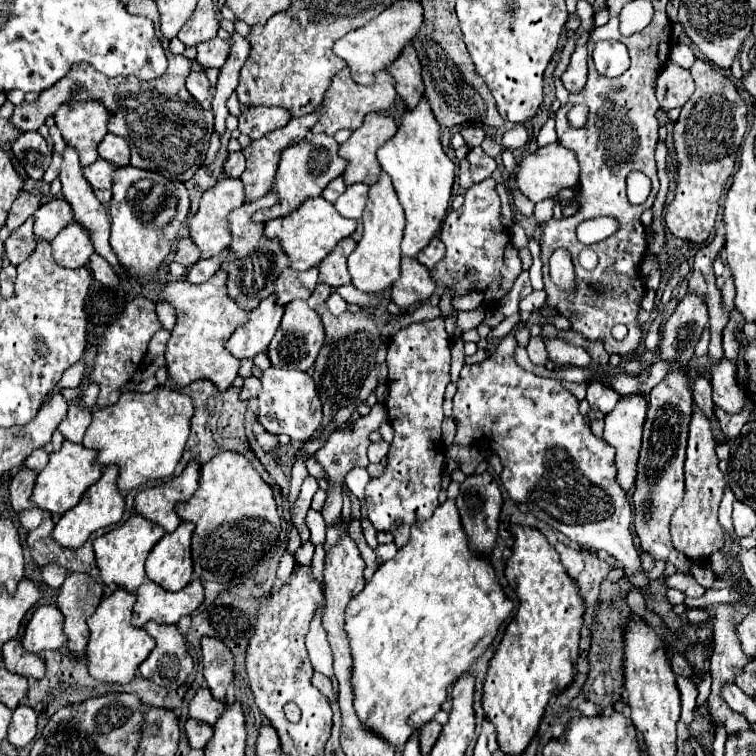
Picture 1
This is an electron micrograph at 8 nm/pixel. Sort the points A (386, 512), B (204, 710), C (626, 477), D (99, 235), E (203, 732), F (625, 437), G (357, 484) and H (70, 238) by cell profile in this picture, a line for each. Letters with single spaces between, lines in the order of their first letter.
A
B
C F
D
E
G
H

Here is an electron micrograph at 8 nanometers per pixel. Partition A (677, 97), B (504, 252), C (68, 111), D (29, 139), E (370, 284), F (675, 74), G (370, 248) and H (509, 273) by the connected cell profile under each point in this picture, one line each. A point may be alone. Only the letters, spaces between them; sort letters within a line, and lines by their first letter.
A F
B H
C
D
E G

